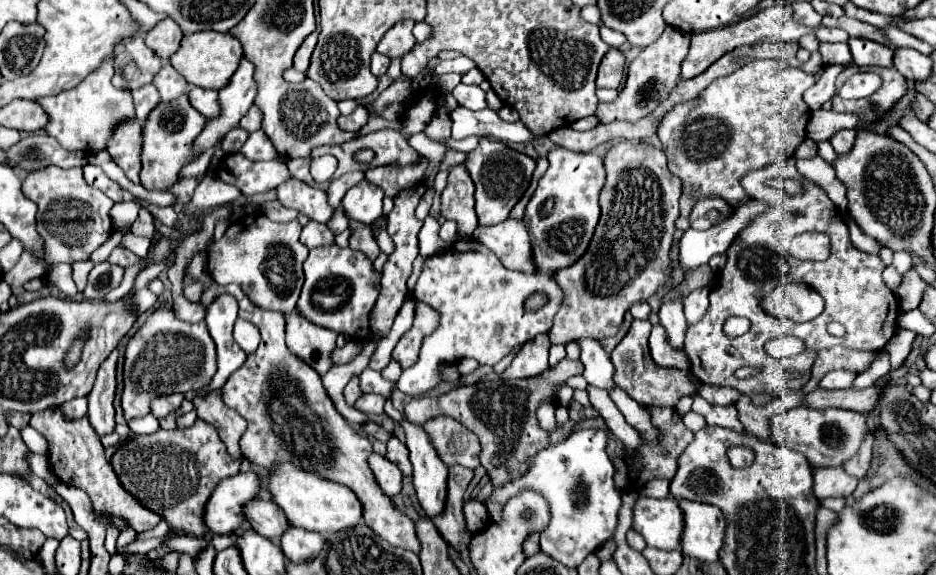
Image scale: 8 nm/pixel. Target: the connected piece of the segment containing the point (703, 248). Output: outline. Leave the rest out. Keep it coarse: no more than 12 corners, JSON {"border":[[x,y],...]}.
{"border":[[751,200],[725,222],[681,238],[685,270],[725,254],[729,244],[763,212]]}

